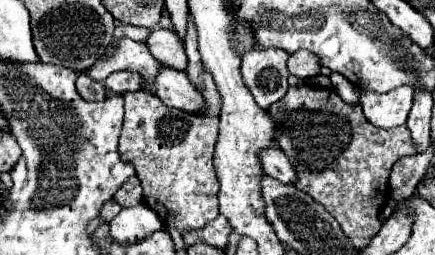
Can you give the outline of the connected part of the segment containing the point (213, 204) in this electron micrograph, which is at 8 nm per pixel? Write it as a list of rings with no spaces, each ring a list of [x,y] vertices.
[[[191,17],[187,21],[187,33],[185,33],[185,49],[189,57],[187,65],[187,77],[191,83],[203,91],[203,97],[207,101],[205,113],[185,113],[179,109],[171,109],[163,105],[155,95],[147,91],[135,91],[135,93],[125,93],[125,123],[119,139],[119,153],[123,161],[131,161],[135,165],[137,177],[143,185],[143,197],[145,205],[149,205],[167,227],[177,227],[179,233],[187,229],[201,229],[207,221],[215,219],[219,215],[219,205],[217,205],[217,191],[219,191],[219,181],[215,175],[213,167],[213,151],[215,151],[215,141],[219,133],[219,91],[215,89],[215,81],[211,73],[203,69],[199,49],[195,45],[195,25],[191,25]]]

